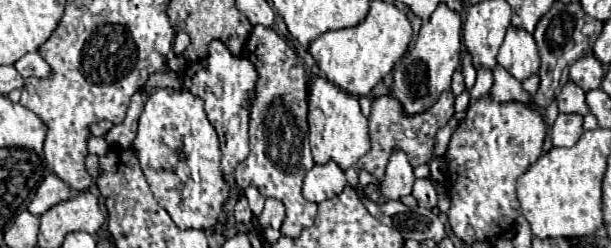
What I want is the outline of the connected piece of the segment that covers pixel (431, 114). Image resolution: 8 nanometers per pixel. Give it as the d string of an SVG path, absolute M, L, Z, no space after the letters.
M444 91L430 109L426 109L424 113L416 113L416 115L406 115L402 105L390 93L374 97L372 111L370 111L370 117L368 117L372 149L364 157L360 157L358 169L366 169L376 179L382 179L384 177L384 169L386 169L388 159L390 159L390 153L394 149L404 151L408 155L408 161L410 161L412 167L428 163L432 159L436 131L440 127L444 127L452 119L452 115L454 115L454 93L452 91Z

